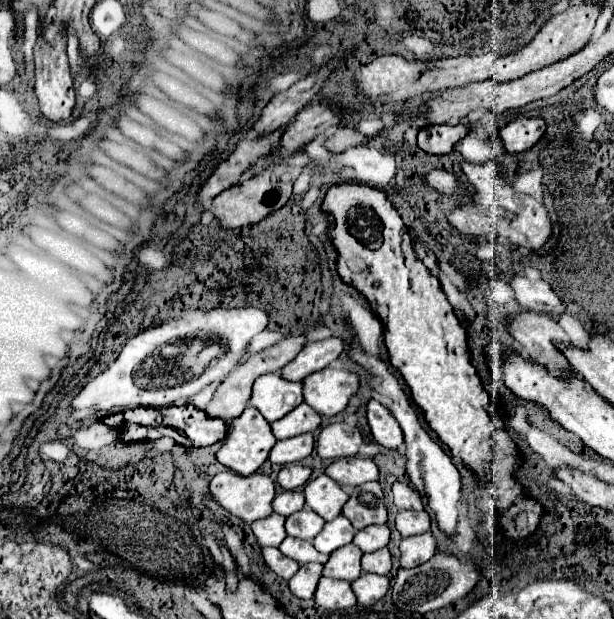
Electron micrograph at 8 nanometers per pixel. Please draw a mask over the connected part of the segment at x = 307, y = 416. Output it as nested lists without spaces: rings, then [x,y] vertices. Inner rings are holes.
[[[301,403],[291,413],[287,413],[283,419],[273,421],[271,429],[277,439],[289,439],[301,433],[315,431],[319,425],[321,425],[321,415],[315,409],[311,409],[307,403]]]

